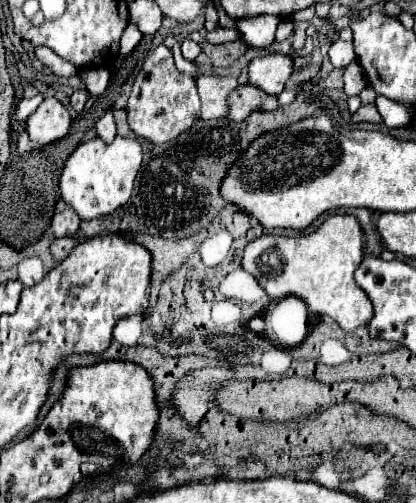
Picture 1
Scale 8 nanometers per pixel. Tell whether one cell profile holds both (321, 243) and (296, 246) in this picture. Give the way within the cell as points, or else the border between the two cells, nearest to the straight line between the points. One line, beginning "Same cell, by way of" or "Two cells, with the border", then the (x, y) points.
Same cell, by way of (308, 250)

